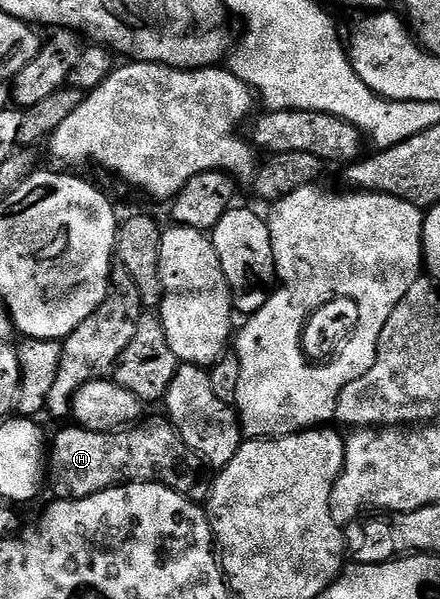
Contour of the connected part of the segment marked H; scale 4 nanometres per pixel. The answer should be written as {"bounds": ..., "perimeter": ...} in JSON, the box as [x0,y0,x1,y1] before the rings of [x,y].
{"bounds":[49,417,213,502],"perimeter":[[[155,417],[152,421],[143,419],[128,428],[115,429],[112,433],[98,433],[82,427],[61,430],[56,435],[55,442],[52,445],[50,442],[49,445],[49,481],[50,484],[51,481],[55,484],[54,496],[59,499],[88,497],[112,489],[114,485],[125,485],[128,481],[156,481],[185,495],[190,501],[206,502],[211,496],[213,484],[208,466],[198,453],[194,453],[188,447],[185,439],[181,439],[181,435],[172,427],[170,420],[160,417]]]}

